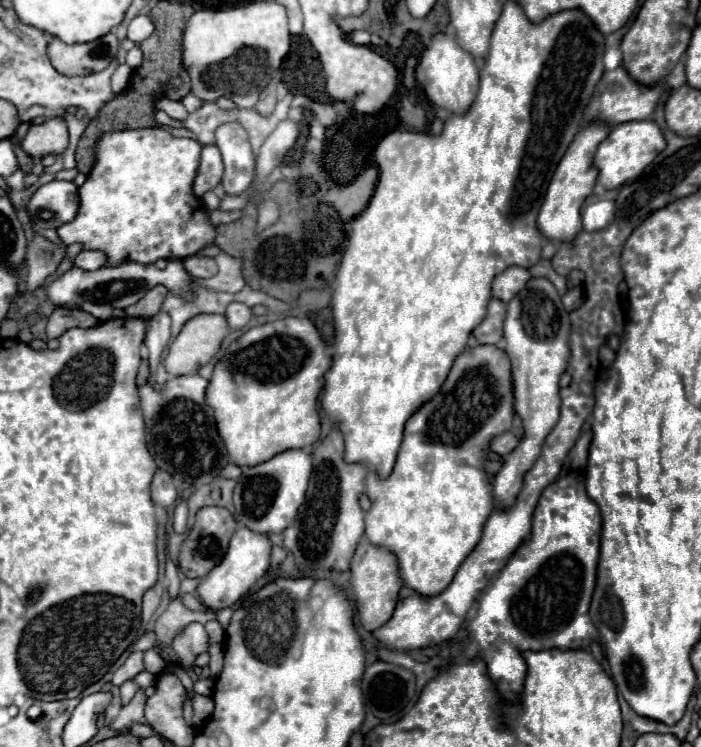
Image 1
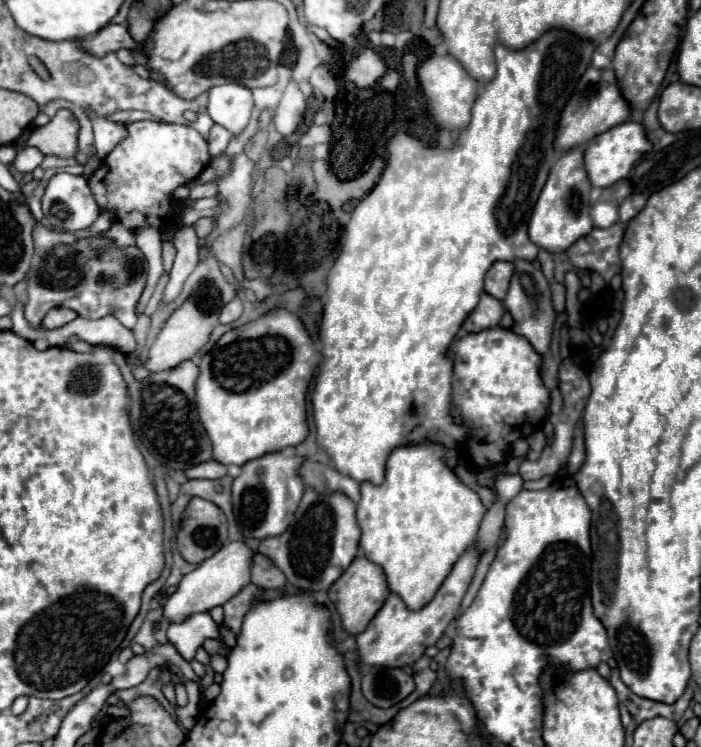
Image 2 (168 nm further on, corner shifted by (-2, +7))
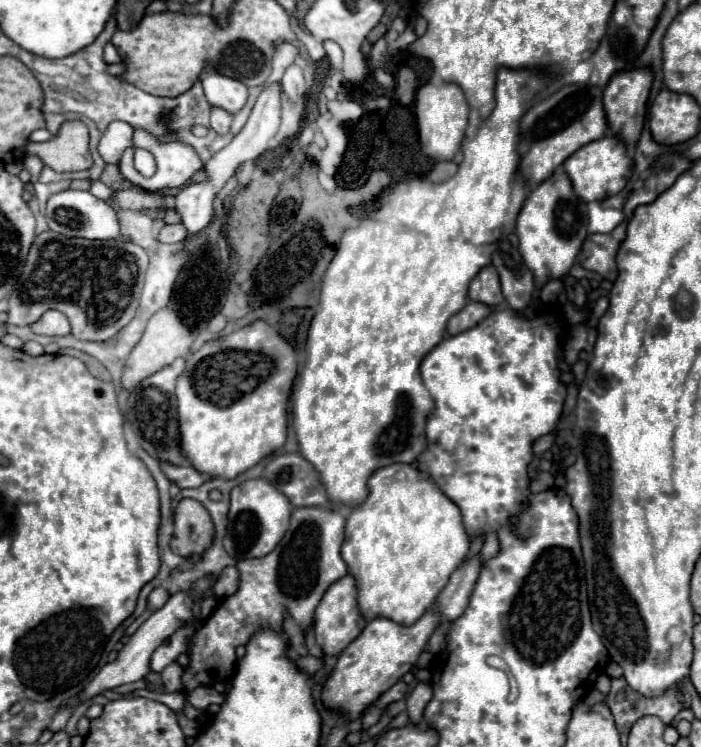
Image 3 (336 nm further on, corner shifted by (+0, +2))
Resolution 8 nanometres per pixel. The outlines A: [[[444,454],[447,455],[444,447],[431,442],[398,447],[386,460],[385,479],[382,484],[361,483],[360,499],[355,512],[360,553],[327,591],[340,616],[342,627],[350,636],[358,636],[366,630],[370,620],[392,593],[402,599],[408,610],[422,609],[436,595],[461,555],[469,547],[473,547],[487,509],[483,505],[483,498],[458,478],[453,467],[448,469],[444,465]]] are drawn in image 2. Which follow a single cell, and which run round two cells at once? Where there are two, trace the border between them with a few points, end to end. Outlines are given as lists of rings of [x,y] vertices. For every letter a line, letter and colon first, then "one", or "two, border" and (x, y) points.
A: two, border (360, 553), (381, 568), (385, 583), (391, 593)

